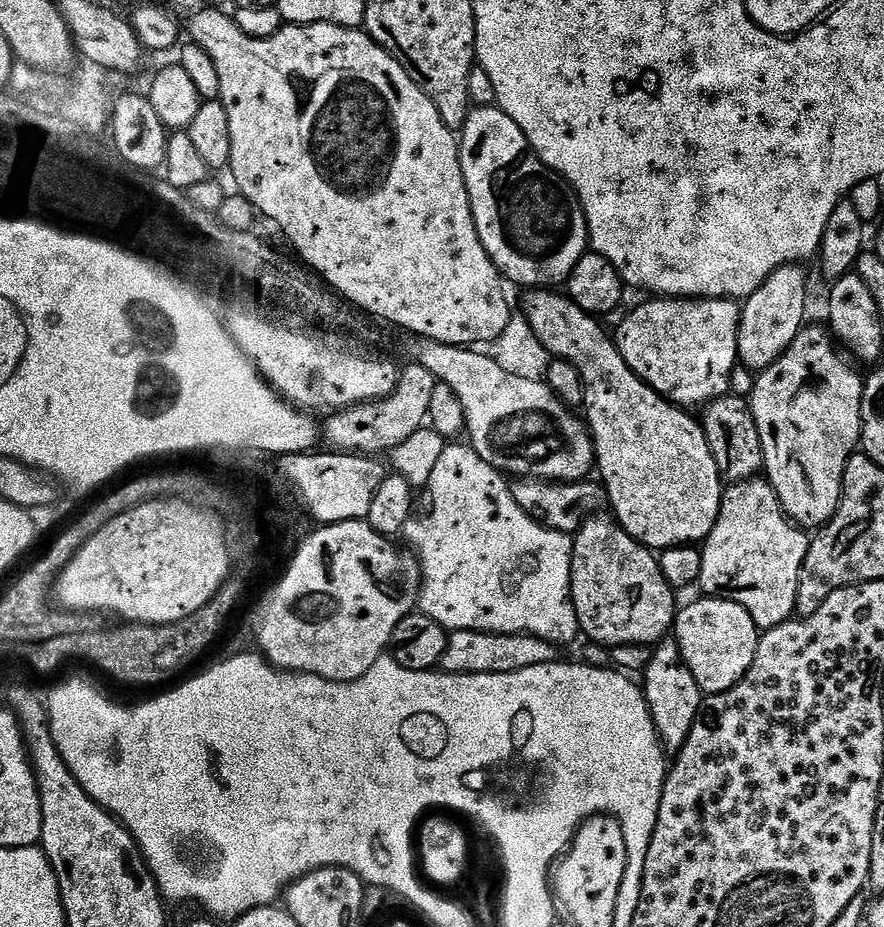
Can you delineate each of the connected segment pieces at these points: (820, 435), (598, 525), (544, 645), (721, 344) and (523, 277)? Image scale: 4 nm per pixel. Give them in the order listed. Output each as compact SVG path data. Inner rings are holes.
M802 327L789 348L755 377L757 380L752 388L752 396L748 398L754 422L758 426L758 438L762 438L766 479L780 499L784 515L805 530L823 528L838 510L840 493L844 490L846 462L861 443L863 375L854 370L853 361L841 351L837 341L823 330Z
M596 514L581 523L572 541L572 598L571 602L580 623L581 633L596 644L646 644L655 646L673 631L678 603L677 593L660 572L659 559L653 549L645 548L624 532L615 519L607 520Z
M462 630L449 632L446 652L442 654L439 667L446 672L459 676L466 674L510 674L518 670L526 670L539 664L555 664L558 656L557 645L546 642L537 636L518 634L498 634L497 632L475 632Z
M652 298L649 304L640 304L624 321L620 324L620 329L614 332L616 349L622 354L622 358L626 358L626 362L630 366L630 370L634 370L634 374L638 374L641 378L651 386L654 390L658 390L658 394L669 397L673 405L680 406L689 400L692 404L707 405L710 400L717 400L719 396L725 395L729 391L728 379L732 376L732 371L738 368L738 332L739 320L741 313L741 305L731 298Z
M498 106L473 107L458 136L460 165L478 230L478 238L505 281L525 284L528 290L560 286L567 281L575 264L589 251L588 223L579 199L571 187L544 165L528 147L526 134Z

